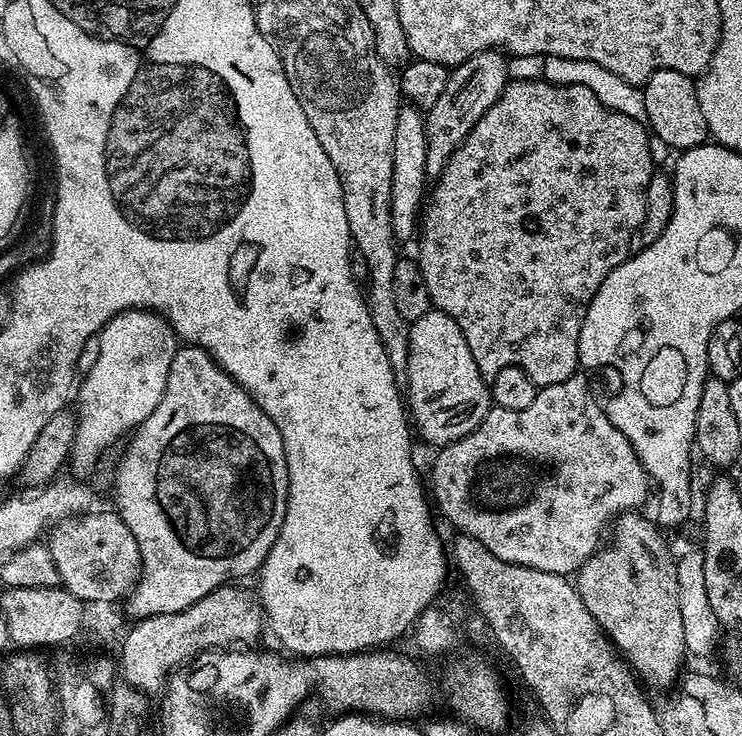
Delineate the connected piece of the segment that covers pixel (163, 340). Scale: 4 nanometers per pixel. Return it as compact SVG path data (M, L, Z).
M134 308L127 314L115 316L98 333L99 340L100 349L96 352L96 361L89 366L84 381L82 376L74 392L76 437L72 444L70 466L78 472L90 471L104 448L110 447L119 436L127 437L129 433L139 428L142 422L146 422L150 414L154 414L154 406L162 402L162 394L166 390L166 378L170 378L170 362L174 362L174 354L178 347L176 331L168 325L163 316L158 315L157 312L149 312L147 308Z

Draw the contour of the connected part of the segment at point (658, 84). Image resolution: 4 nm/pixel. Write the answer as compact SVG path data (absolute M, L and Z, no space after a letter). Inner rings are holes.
M663 68L652 73L642 89L645 96L645 121L655 139L666 142L672 150L697 148L709 139L706 118L702 118L698 84L693 77L678 70Z

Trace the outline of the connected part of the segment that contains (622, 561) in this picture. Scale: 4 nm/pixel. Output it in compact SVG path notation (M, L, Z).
M625 514L615 521L616 537L613 538L612 545L609 548L601 547L596 555L591 556L575 573L574 583L594 622L598 622L601 631L621 653L625 652L623 655L627 663L639 679L645 685L671 689L679 681L682 675L680 667L686 659L685 631L682 630L681 607L678 602L677 561L674 556L672 558L672 552L664 541L665 533L649 517L648 521L640 515L644 514Z

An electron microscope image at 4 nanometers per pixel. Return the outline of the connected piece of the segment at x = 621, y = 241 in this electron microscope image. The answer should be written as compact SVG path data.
M543 78L513 79L504 88L498 102L482 116L474 130L470 130L468 137L460 144L460 149L452 155L450 162L444 167L444 173L435 181L436 189L433 192L431 189L430 199L422 212L422 227L418 232L418 263L422 278L426 278L426 290L430 290L433 305L439 311L450 314L454 322L458 322L470 346L470 354L474 354L474 362L478 362L478 370L485 378L496 376L508 366L518 366L524 368L526 374L530 374L536 385L545 388L551 384L566 382L566 378L577 375L581 367L578 338L582 322L586 318L586 310L598 286L602 286L606 274L610 274L610 270L628 259L628 243L640 229L648 209L646 190L654 175L649 139L649 129L641 121L610 110L605 104L598 102L598 94L594 94L594 90L586 86L549 84Z

